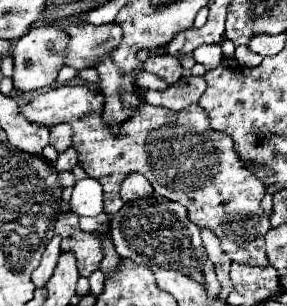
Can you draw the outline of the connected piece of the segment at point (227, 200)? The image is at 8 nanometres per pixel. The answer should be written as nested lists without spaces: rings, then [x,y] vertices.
[[[59,86],[35,96],[19,112],[37,126],[51,128],[67,122],[73,128],[73,148],[79,154],[79,166],[103,186],[105,214],[121,210],[121,204],[111,202],[121,202],[121,182],[129,174],[139,172],[147,176],[159,196],[183,204],[193,224],[213,230],[221,240],[223,252],[231,254],[235,262],[269,266],[265,254],[269,218],[261,208],[265,186],[239,162],[231,138],[209,126],[209,118],[199,104],[191,104],[179,112],[141,104],[135,116],[121,126],[121,136],[111,134],[109,126],[103,124],[101,110],[103,98],[91,88]]]

